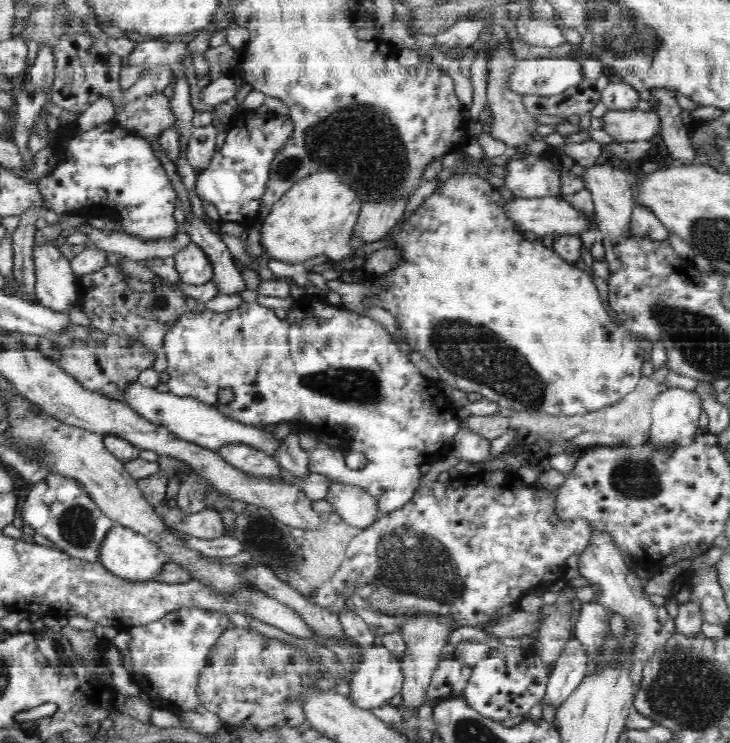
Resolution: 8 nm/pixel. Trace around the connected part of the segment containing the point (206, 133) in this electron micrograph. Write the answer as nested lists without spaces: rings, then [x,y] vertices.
[[[212,125],[193,130],[188,148],[186,148],[186,159],[196,174],[205,171],[216,154],[216,136],[218,136],[218,131]]]

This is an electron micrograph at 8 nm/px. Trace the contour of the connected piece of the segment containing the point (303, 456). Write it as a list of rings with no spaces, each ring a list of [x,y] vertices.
[[[298,434],[286,436],[282,439],[275,460],[295,477],[307,477],[309,475],[308,462],[310,452],[304,451],[298,443]]]

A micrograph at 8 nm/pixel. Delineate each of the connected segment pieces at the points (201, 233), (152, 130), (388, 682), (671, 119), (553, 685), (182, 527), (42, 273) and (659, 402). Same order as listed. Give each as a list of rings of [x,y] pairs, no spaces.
[[[195,215],[192,219],[186,219],[182,230],[187,232],[189,238],[198,247],[204,249],[209,260],[213,262],[212,281],[216,283],[216,294],[238,294],[246,290],[246,283],[241,270],[236,268],[234,258],[229,251],[229,243],[224,243],[222,238],[212,231],[212,228]]]
[[[164,93],[142,95],[118,110],[115,113],[115,120],[135,136],[159,139],[164,134],[164,130],[178,128],[168,101]]]
[[[383,645],[363,650],[349,683],[350,700],[362,709],[375,709],[388,704],[403,686],[401,665],[394,663],[393,652]]]
[[[651,88],[640,92],[641,98],[650,102],[651,110],[660,116],[659,135],[663,138],[663,151],[668,152],[674,162],[692,164],[695,158],[694,149],[681,118],[682,107],[675,94],[676,89],[671,88]]]
[[[572,637],[564,645],[548,678],[544,698],[540,704],[553,705],[556,710],[574,692],[586,676],[590,666],[584,645]]]
[[[165,501],[156,506],[155,512],[162,516],[162,520],[165,520],[170,528],[182,534],[190,534],[190,537],[196,539],[214,540],[214,538],[226,534],[221,514],[215,512],[214,509],[205,509],[202,512],[196,512],[196,514],[187,514],[179,510],[177,506],[172,506],[170,502]]]
[[[48,241],[33,247],[35,274],[35,298],[40,305],[66,313],[73,306],[78,306],[76,290],[76,276],[72,273],[70,261],[60,253],[56,243]]]
[[[668,388],[654,396],[650,441],[654,447],[675,447],[682,439],[699,434],[698,418],[703,402],[697,391]]]

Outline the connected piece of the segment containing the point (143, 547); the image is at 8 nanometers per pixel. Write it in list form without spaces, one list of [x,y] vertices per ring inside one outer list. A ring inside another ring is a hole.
[[[115,524],[110,532],[107,532],[98,555],[99,560],[108,571],[131,581],[155,580],[160,569],[169,562],[166,555],[160,552],[154,543],[150,543],[142,534],[120,524]]]

